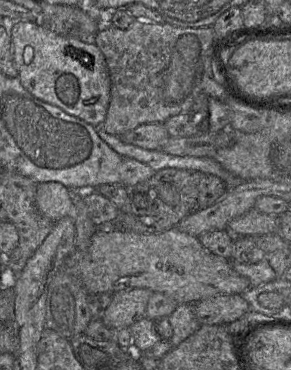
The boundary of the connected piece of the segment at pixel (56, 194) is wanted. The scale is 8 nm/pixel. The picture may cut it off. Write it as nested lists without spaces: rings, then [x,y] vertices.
[[[60,182],[37,183],[35,205],[41,215],[54,223],[62,217],[74,215],[74,196]]]

